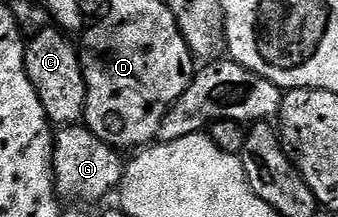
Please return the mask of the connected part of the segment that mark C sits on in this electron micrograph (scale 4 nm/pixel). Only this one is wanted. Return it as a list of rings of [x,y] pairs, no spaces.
[[[47,26],[33,33],[25,41],[26,73],[44,106],[46,116],[54,126],[74,126],[86,114],[86,73],[82,70],[82,57],[67,33]]]

